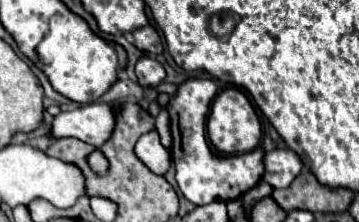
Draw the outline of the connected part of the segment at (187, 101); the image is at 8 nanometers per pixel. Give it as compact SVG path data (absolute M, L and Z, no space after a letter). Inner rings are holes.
M187 79L183 81L169 101L171 115L171 157L175 167L175 179L183 197L195 205L209 205L213 201L235 201L253 189L265 173L265 151L261 147L241 155L217 155L207 145L205 123L211 109L211 101L217 95L217 83L213 79Z

